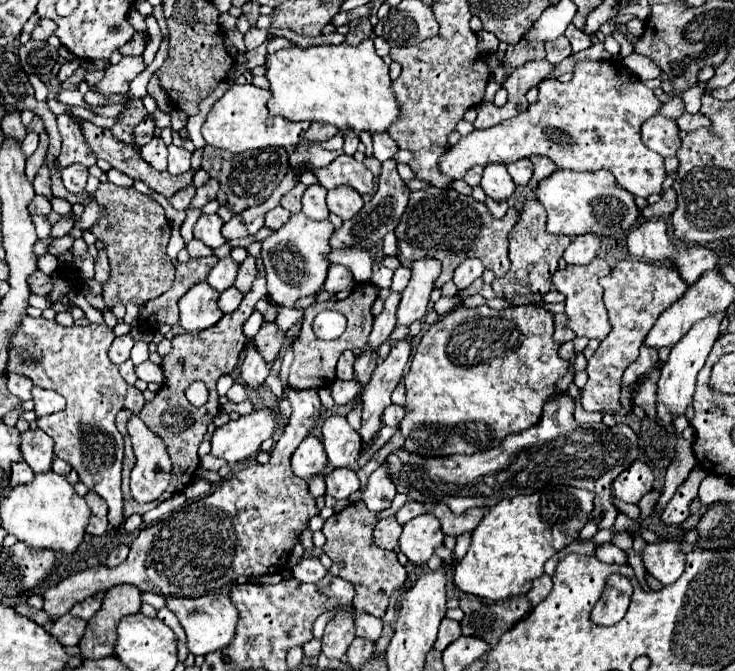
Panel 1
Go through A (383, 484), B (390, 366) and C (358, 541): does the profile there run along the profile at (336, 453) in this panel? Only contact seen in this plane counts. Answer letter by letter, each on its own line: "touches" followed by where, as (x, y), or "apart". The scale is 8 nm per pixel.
A: apart
B: touches (360, 437)
C: apart

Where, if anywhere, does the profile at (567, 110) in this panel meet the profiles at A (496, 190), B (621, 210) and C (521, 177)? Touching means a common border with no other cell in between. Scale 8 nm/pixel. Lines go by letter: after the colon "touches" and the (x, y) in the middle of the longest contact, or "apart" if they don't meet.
A: touches (495, 162)
B: touches (596, 171)
C: touches (518, 159)

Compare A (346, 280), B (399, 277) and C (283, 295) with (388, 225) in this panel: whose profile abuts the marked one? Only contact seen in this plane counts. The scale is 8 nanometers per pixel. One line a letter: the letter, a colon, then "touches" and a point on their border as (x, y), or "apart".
A: apart
B: apart
C: touches (329, 240)

